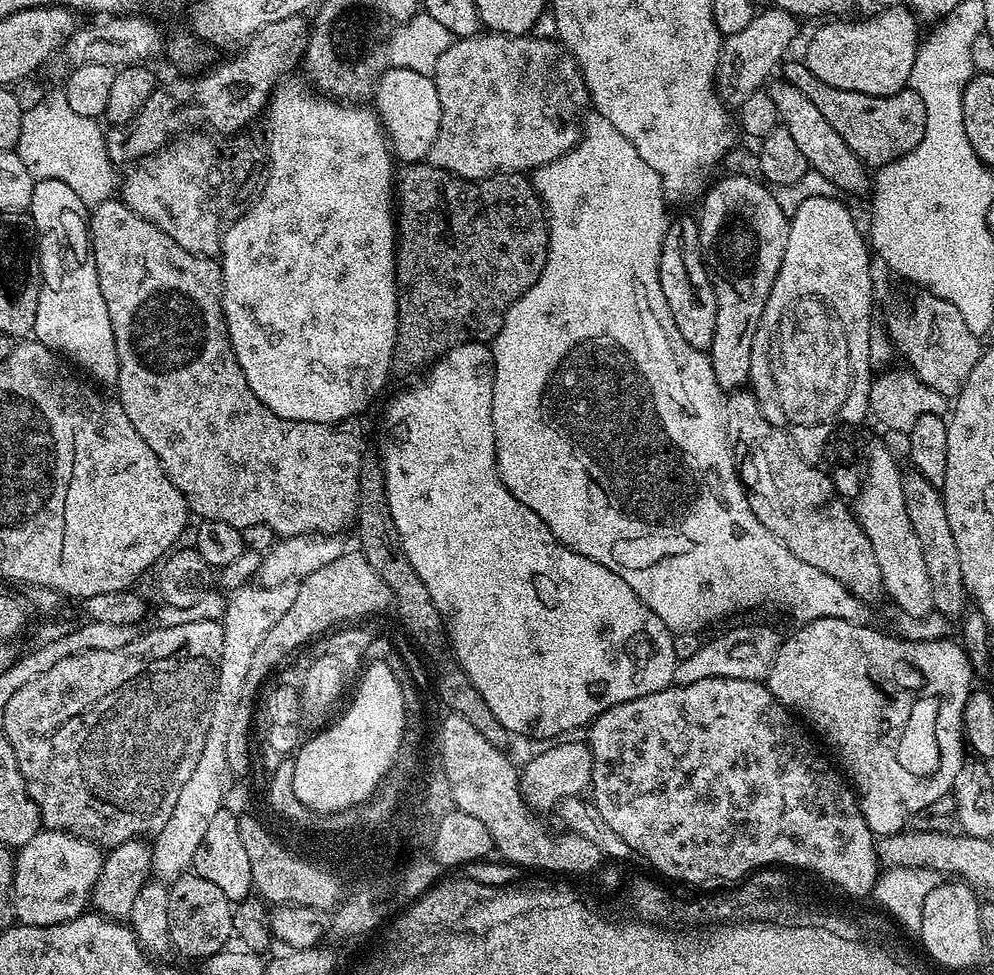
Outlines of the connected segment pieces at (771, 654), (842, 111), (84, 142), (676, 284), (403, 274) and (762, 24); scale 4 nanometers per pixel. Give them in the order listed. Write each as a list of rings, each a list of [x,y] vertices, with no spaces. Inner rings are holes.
[[[744,624],[704,642],[697,652],[685,656],[677,663],[672,679],[676,684],[702,682],[704,678],[746,678],[764,682],[781,643],[782,636],[774,629],[764,624]]]
[[[785,59],[782,64],[782,76],[790,82],[790,86],[796,86],[818,106],[818,111],[830,126],[854,150],[854,154],[865,166],[872,170],[879,170],[882,165],[894,162],[902,158],[926,134],[926,106],[918,94],[906,87],[900,92],[889,96],[875,96],[874,94],[862,94],[854,90],[838,90],[826,82],[822,82],[808,69],[803,59]]]
[[[63,89],[47,91],[39,105],[24,112],[22,131],[15,151],[33,179],[63,181],[78,194],[84,207],[94,209],[111,199],[116,190],[116,166],[109,158],[106,132],[95,117],[75,113]]]
[[[688,216],[673,219],[668,225],[660,255],[660,285],[662,294],[666,294],[666,306],[670,306],[670,314],[674,314],[674,326],[678,326],[682,338],[695,348],[711,349],[716,299],[708,271],[704,269],[704,255],[700,252],[700,225],[693,217],[692,220]]]
[[[408,162],[394,176],[394,215],[396,218],[396,345],[392,355],[392,372],[408,376],[411,372],[423,373],[431,369],[440,357],[454,346],[478,344],[495,340],[498,330],[502,330],[504,316],[509,306],[515,302],[542,274],[548,257],[548,217],[544,204],[536,192],[536,187],[527,175],[519,172],[493,172],[483,180],[464,180],[451,172],[435,168],[427,162]]]
[[[769,6],[768,9],[757,11],[756,17],[750,22],[750,26],[745,26],[743,30],[738,30],[738,34],[730,34],[723,37],[720,46],[720,61],[716,67],[716,87],[720,93],[721,100],[725,105],[738,106],[750,94],[761,91],[769,83],[772,71],[777,71],[778,65],[785,59],[788,47],[792,44],[792,39],[796,36],[797,17],[791,16],[786,10]]]

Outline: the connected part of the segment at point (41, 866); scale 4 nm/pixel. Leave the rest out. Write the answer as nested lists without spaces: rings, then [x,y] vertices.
[[[51,830],[36,832],[14,856],[12,910],[15,919],[30,926],[54,926],[85,915],[104,858],[105,853],[97,845],[81,836]]]

